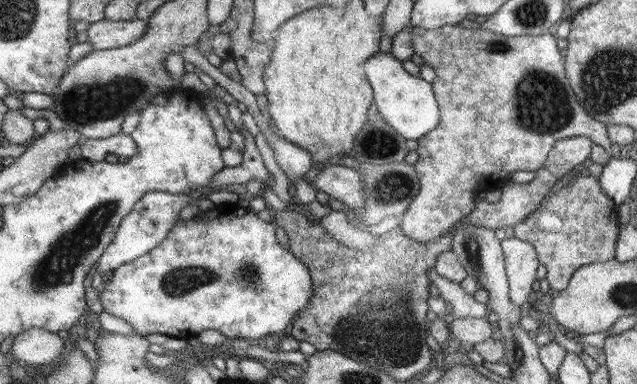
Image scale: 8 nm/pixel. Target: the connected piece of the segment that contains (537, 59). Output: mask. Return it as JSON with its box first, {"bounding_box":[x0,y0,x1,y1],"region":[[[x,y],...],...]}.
{"bounding_box":[398,24,616,242],"region":[[[447,24],[434,30],[413,27],[412,48],[415,54],[420,56],[423,62],[435,72],[431,86],[434,90],[435,98],[439,103],[440,126],[435,126],[432,129],[432,134],[426,134],[426,136],[419,139],[418,147],[415,150],[419,157],[412,166],[416,171],[420,189],[418,194],[408,204],[406,210],[400,215],[398,221],[402,234],[405,234],[408,238],[416,242],[430,242],[440,238],[443,234],[449,232],[461,219],[466,218],[467,215],[474,214],[474,198],[466,196],[466,192],[472,192],[472,190],[477,190],[477,192],[478,190],[490,191],[490,188],[496,187],[496,182],[506,180],[508,174],[516,172],[516,170],[530,170],[533,172],[538,170],[544,164],[547,154],[553,148],[555,142],[560,139],[582,136],[588,138],[593,144],[602,146],[608,154],[616,150],[611,139],[607,137],[606,126],[600,124],[596,119],[590,118],[578,106],[575,94],[571,91],[570,83],[567,81],[567,78],[564,78],[565,70],[562,70],[562,56],[560,56],[561,51],[556,48],[556,38],[550,36],[548,32],[538,36],[514,36],[508,38],[488,30],[465,29],[459,25]]]}

